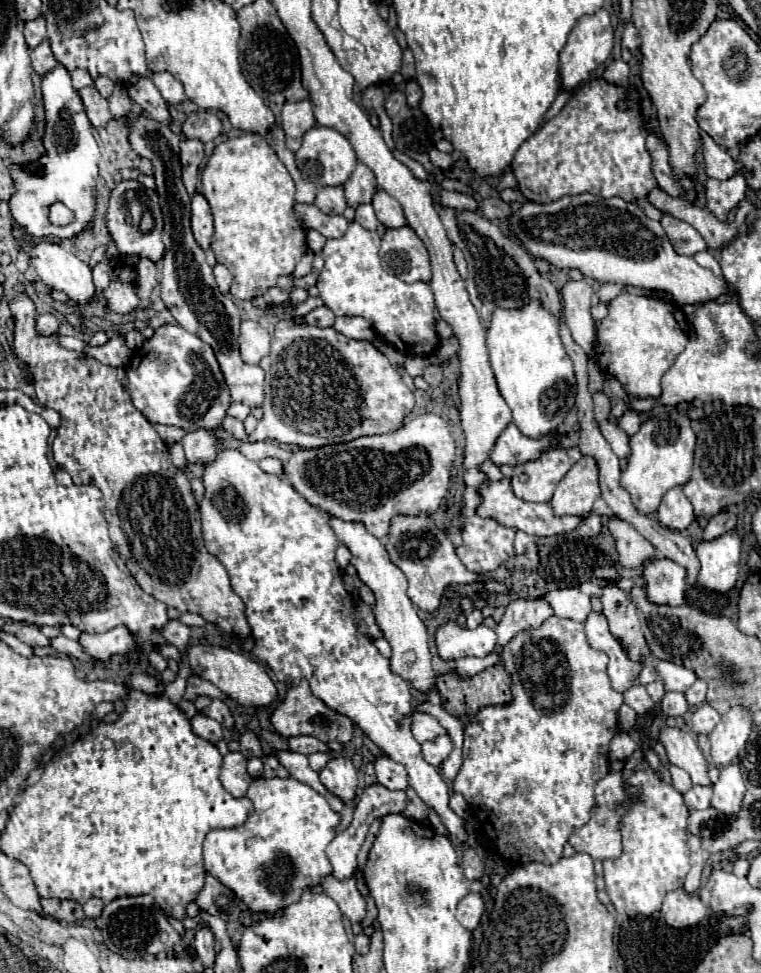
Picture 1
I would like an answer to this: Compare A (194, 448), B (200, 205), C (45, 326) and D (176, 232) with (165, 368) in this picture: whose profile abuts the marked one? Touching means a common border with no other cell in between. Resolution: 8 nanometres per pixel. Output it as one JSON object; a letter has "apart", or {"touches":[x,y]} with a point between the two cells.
{"A":{"touches":[200,428]},"B":"apart","C":"apart","D":{"touches":[214,355]}}

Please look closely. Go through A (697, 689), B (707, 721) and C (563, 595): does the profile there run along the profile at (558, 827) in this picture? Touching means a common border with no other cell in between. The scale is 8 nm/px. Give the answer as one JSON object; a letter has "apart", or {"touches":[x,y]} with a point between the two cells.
{"A":"apart","B":"apart","C":{"touches":[568,618]}}

